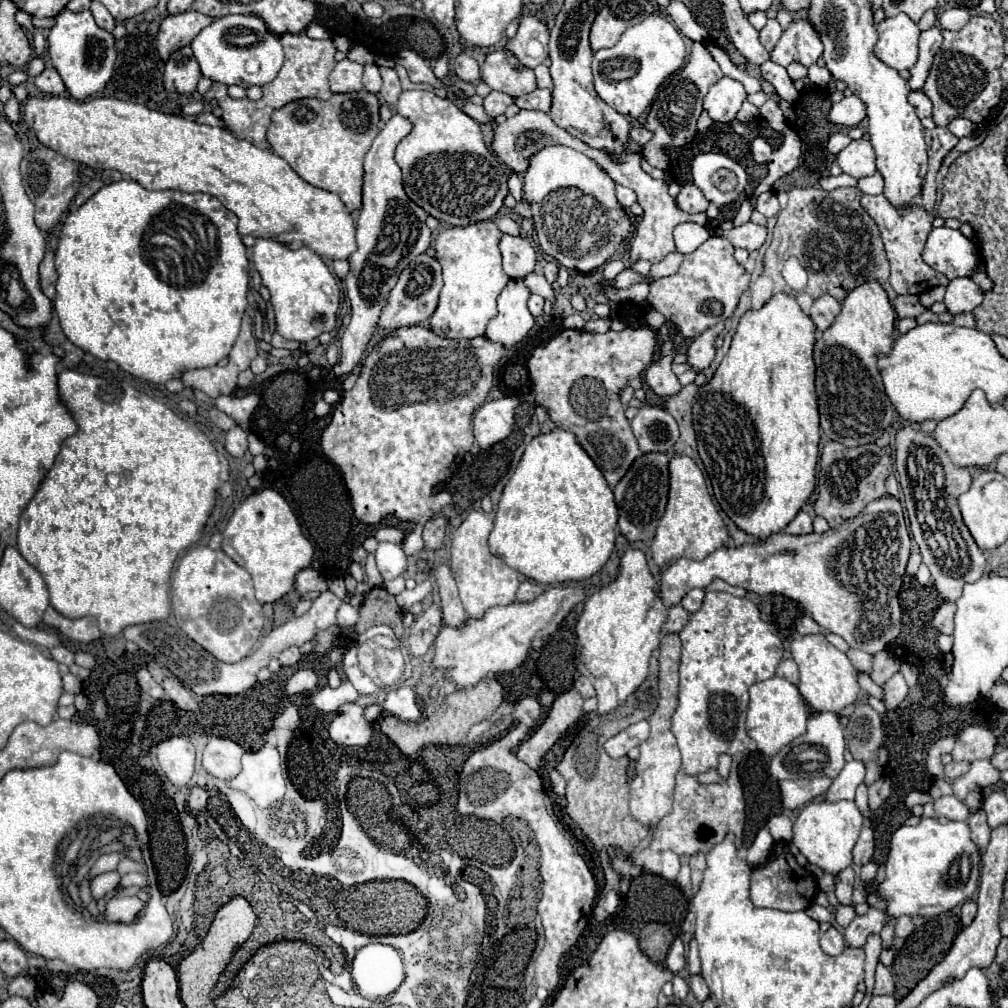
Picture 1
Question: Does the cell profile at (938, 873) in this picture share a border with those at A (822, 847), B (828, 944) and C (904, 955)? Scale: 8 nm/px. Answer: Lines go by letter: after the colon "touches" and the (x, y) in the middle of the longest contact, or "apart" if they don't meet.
A: apart
B: touches (844, 937)
C: touches (938, 915)

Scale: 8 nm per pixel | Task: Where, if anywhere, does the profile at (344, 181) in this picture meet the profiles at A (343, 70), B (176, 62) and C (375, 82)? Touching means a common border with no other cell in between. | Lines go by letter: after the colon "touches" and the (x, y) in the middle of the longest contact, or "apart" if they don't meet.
A: touches (347, 92)
B: apart
C: touches (369, 91)

